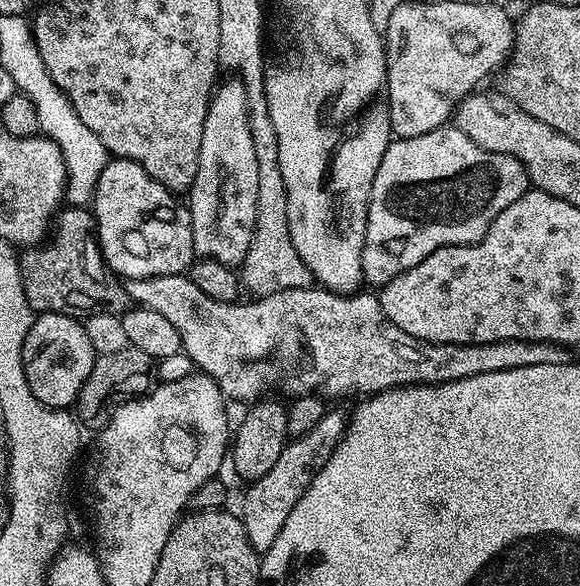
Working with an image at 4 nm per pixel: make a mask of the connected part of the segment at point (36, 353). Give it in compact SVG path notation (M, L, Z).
M70 313L39 314L28 329L28 337L24 341L24 377L28 377L32 393L46 407L73 408L77 404L80 389L84 389L84 381L88 381L88 373L92 373L96 358L92 341L88 341L85 326L74 319L77 318Z

